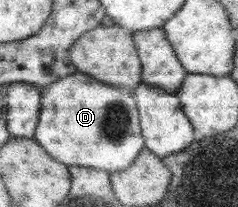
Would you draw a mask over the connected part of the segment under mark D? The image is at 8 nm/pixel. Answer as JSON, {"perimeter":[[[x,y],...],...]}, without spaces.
{"perimeter":[[[79,72],[43,88],[42,110],[35,139],[53,159],[67,166],[94,167],[110,173],[128,170],[146,149],[136,96],[129,93],[126,87],[102,83]]]}

